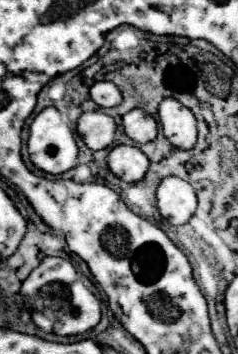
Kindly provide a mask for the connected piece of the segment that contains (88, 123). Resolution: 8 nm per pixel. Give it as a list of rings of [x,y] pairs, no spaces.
[[[99,110],[83,112],[77,122],[77,132],[91,150],[103,150],[109,148],[115,138],[115,122]]]

